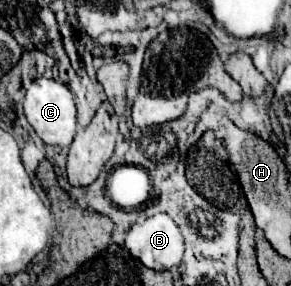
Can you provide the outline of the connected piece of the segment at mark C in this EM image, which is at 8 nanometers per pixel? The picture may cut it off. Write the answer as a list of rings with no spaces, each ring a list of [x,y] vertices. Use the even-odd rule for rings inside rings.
[[[39,78],[33,82],[33,86],[27,90],[25,102],[23,102],[23,110],[25,116],[29,120],[29,124],[35,128],[37,136],[51,146],[69,146],[77,134],[77,112],[75,112],[75,102],[73,102],[73,94],[71,90],[57,82],[57,80],[47,80],[47,78]]]

